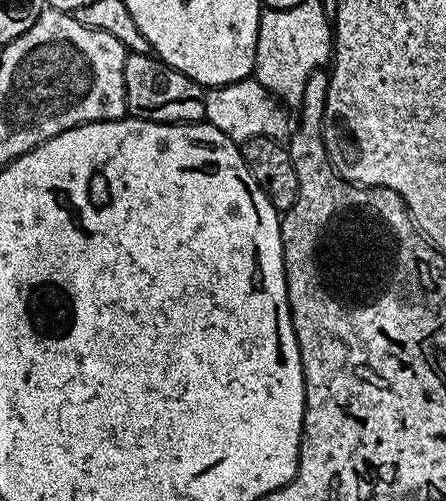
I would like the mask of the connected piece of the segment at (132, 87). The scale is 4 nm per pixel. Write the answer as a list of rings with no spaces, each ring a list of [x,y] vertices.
[[[128,53],[124,56],[122,81],[126,85],[127,114],[151,123],[199,123],[206,113],[206,91],[186,73],[166,65],[155,54]]]

